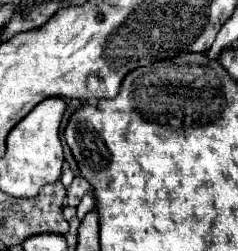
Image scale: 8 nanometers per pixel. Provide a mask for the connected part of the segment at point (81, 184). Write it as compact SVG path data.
M76 176L74 182L68 186L68 192L66 192L66 198L68 198L68 200L66 200L66 202L68 202L70 206L78 206L80 198L82 198L86 192L90 192L90 184L88 184L88 180Z

